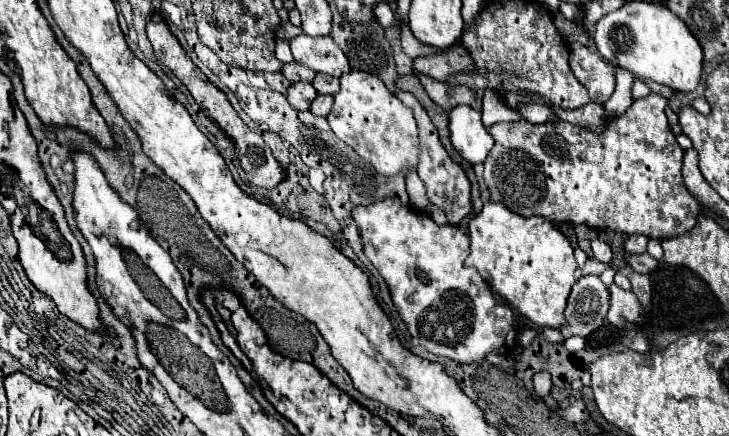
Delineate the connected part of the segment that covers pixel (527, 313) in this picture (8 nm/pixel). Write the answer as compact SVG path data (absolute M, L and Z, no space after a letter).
M484 203L482 211L470 219L468 267L476 267L490 287L508 301L522 317L538 327L560 329L566 325L564 309L572 285L576 283L576 259L570 241L546 219L522 217L498 203Z

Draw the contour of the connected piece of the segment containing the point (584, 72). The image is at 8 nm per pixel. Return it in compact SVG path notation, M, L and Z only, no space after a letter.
M572 43L570 67L576 79L588 89L594 103L606 103L610 99L616 79L612 75L612 67L608 67L608 63L594 49Z

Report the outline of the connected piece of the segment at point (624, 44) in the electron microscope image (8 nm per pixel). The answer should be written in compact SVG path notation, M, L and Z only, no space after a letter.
M628 1L620 11L612 11L596 23L594 43L606 61L632 71L638 79L652 79L674 91L692 91L698 87L702 75L702 47L682 19L668 11L668 7Z

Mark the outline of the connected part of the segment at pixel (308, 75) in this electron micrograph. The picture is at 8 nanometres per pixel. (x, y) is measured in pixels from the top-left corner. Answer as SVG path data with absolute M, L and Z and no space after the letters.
M296 61L284 65L284 67L282 67L282 73L284 73L284 77L286 77L288 81L292 81L292 83L296 83L296 81L312 81L314 75L316 75L312 69L302 67L302 65L296 63Z

